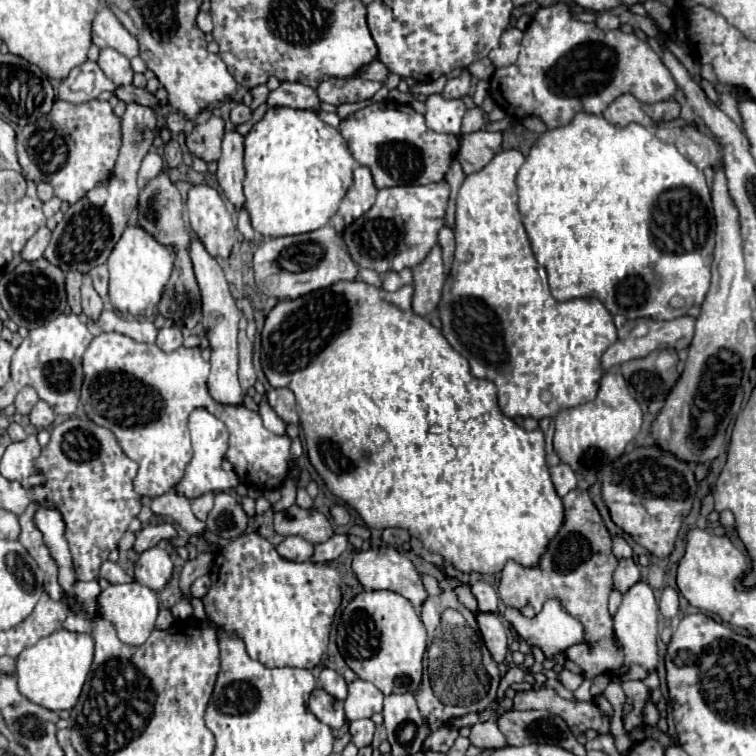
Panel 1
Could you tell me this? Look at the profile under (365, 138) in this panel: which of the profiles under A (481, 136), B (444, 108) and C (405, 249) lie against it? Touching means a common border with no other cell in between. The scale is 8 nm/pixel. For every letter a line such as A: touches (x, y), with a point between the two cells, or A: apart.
A: touches (458, 147)
B: touches (438, 131)
C: touches (411, 184)

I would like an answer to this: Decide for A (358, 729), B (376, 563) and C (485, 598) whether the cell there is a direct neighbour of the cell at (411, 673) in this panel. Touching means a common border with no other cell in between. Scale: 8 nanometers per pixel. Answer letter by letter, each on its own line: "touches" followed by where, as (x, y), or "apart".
A: apart
B: touches (397, 593)
C: apart

